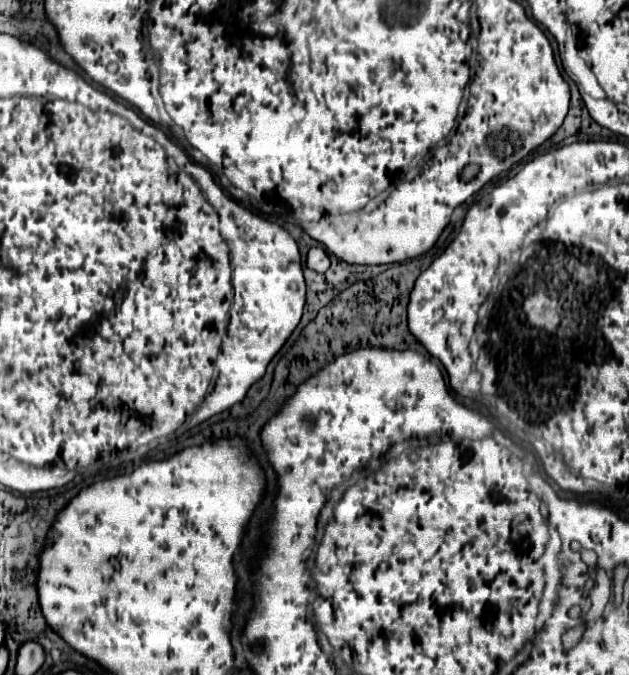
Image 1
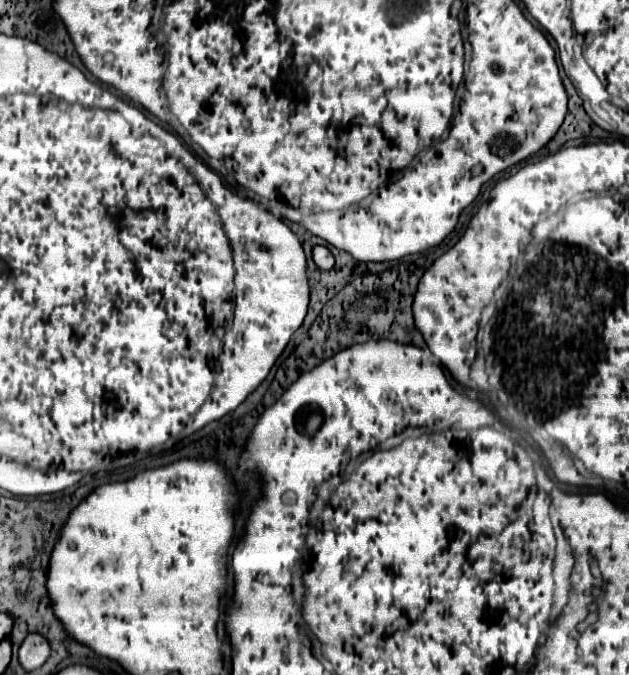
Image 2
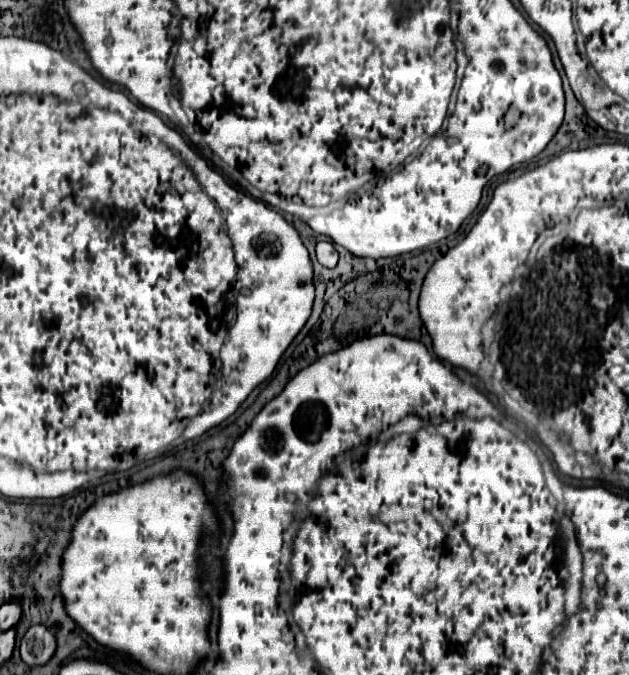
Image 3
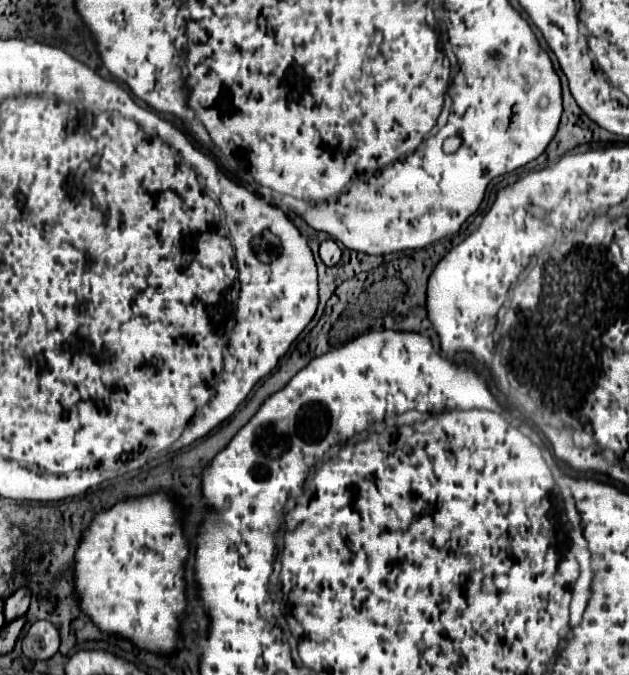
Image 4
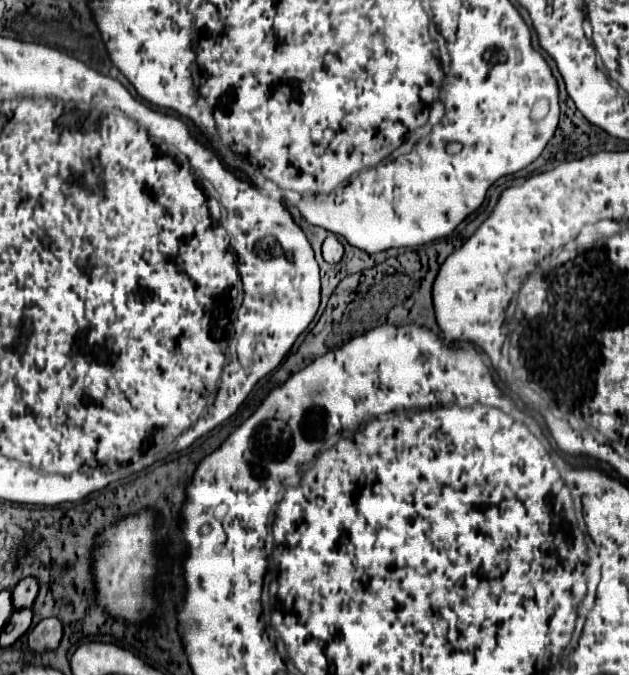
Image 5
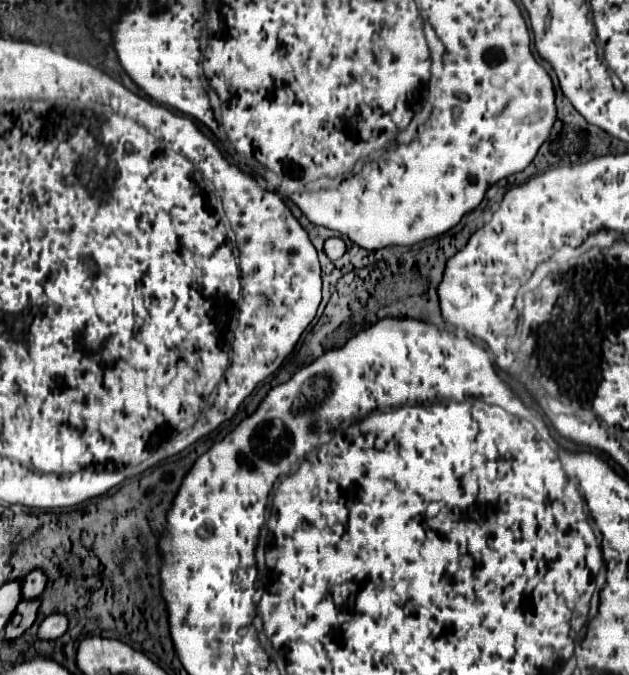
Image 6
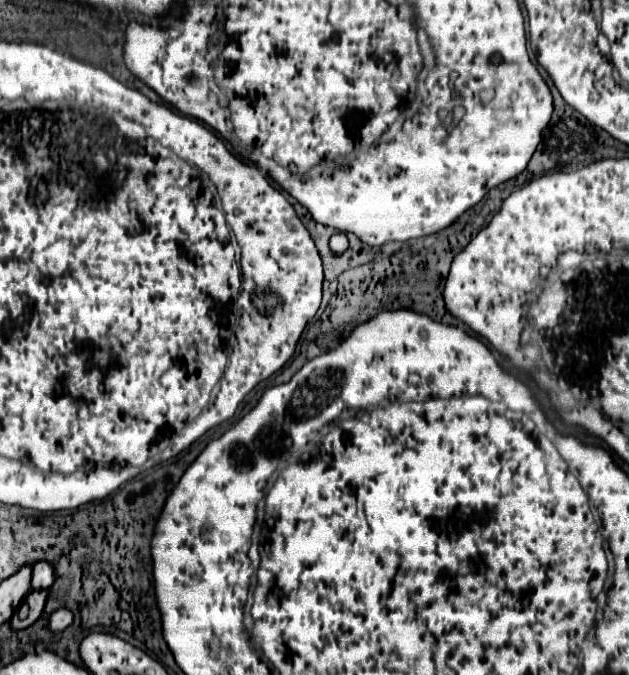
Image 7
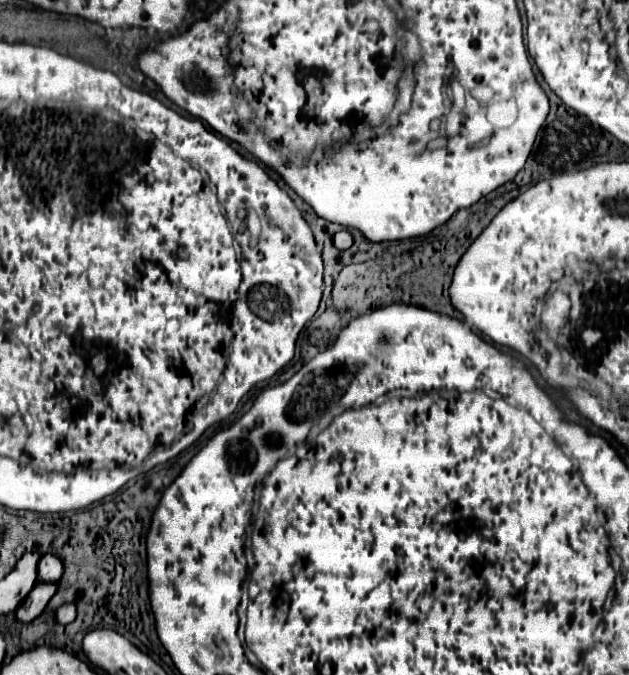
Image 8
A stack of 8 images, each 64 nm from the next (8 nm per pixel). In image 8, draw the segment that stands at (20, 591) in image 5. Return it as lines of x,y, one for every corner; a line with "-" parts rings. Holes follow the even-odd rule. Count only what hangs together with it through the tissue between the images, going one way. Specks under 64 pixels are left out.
42,556
38,562
38,582
58,582
62,576
62,564
58,556

